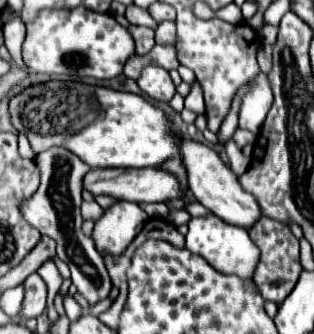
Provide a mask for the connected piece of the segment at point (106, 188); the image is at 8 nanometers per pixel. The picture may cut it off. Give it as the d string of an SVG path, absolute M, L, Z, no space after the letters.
M104 168L104 170L90 170L84 176L84 190L92 192L94 196L112 196L116 200L128 200L128 202L166 202L172 198L186 196L180 190L178 180L160 168L148 168L148 170L132 170L132 168Z

